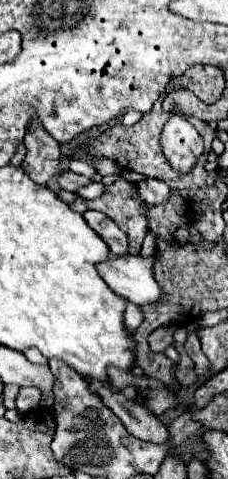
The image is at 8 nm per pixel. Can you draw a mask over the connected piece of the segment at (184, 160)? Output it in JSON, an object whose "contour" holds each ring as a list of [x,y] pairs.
{"contour":[[[172,115],[162,131],[162,149],[174,169],[186,173],[202,155],[200,133],[182,117]]]}

